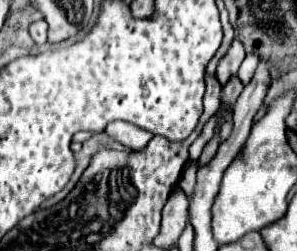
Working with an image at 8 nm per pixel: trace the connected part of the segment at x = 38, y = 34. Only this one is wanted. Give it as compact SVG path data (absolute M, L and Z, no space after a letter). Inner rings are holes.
M39 20L39 22L31 24L29 34L31 34L31 38L33 38L33 42L35 42L37 46L45 44L45 42L47 42L47 22L45 22L45 20Z

